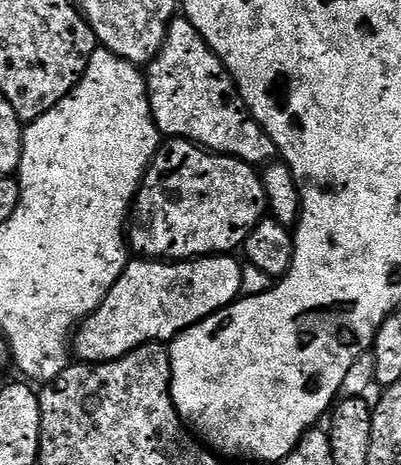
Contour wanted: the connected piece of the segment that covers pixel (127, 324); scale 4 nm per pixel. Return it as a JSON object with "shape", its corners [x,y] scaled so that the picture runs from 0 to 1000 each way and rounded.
{"shape":[[[579,553],[471,557],[464,570],[411,570],[384,557],[332,555],[324,570],[309,576],[309,591],[294,596],[284,624],[254,647],[244,667],[197,697],[185,720],[187,770],[212,781],[269,781],[277,772],[322,763],[357,738],[426,733],[466,703],[504,695],[521,677],[576,660],[594,641],[589,624],[606,600],[608,591],[589,576]]]}

